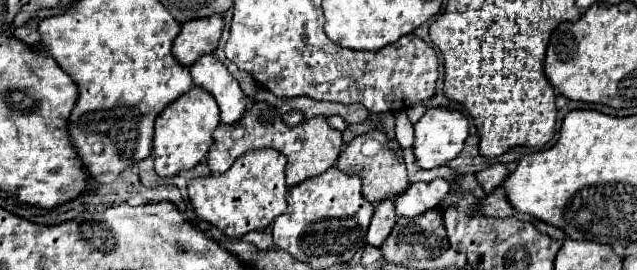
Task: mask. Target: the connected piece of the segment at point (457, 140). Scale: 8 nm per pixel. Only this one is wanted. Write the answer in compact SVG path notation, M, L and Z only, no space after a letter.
M448 108L426 110L426 114L414 126L412 150L414 150L414 156L416 156L416 164L424 170L444 166L448 160L452 160L460 154L466 138L468 138L468 120L462 112L448 110Z

